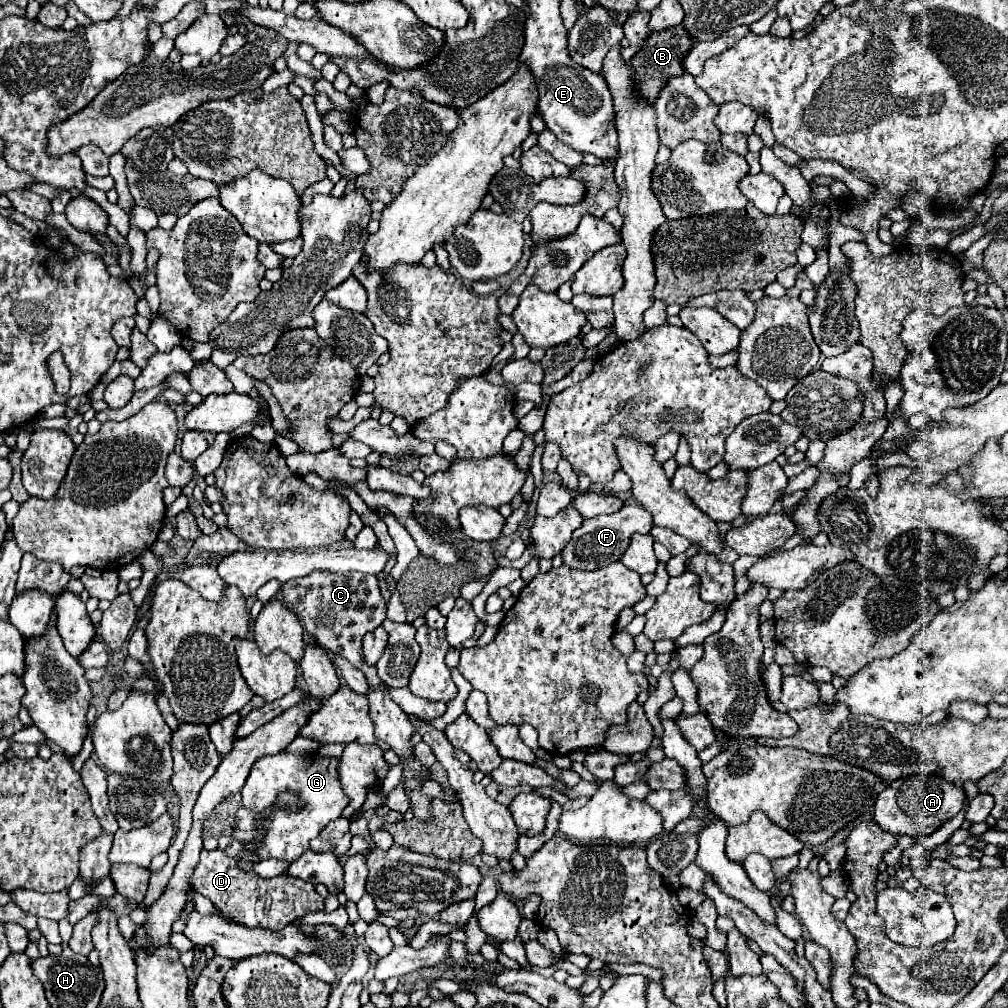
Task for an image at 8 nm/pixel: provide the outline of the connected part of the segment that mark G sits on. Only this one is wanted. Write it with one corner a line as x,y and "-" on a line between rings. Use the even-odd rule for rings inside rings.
277,753
271,757
261,757
253,765
241,789
241,797
243,807
253,809
253,813
257,813
257,817
261,817
261,823
265,825
265,837
261,837
261,845
245,845
245,843
241,845
259,859
281,859
281,861
295,861
303,851
307,851
309,841
317,837
329,821
337,819
349,803
337,777
337,759
319,757
317,753
307,755
-
283,791
291,791
299,797
299,801
303,801
299,811
293,811
287,805
285,809
281,809
281,805
277,805
277,797

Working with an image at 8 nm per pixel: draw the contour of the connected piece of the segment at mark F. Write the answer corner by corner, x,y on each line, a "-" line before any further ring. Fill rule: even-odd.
623,505
617,513
585,519
583,525
573,531
573,539
563,549
561,553
563,563
581,571
593,571
593,569
605,567
621,559
633,533
649,533
651,527
653,527
651,515
641,505

